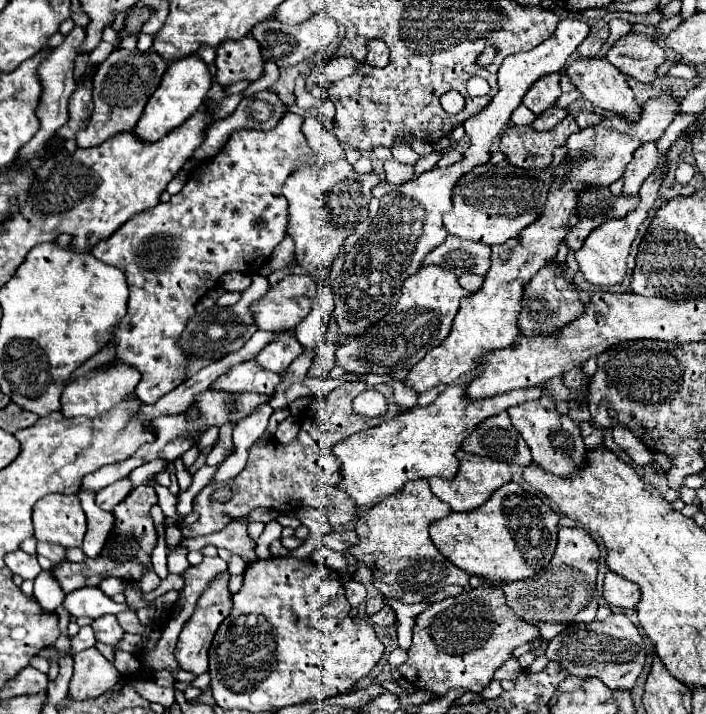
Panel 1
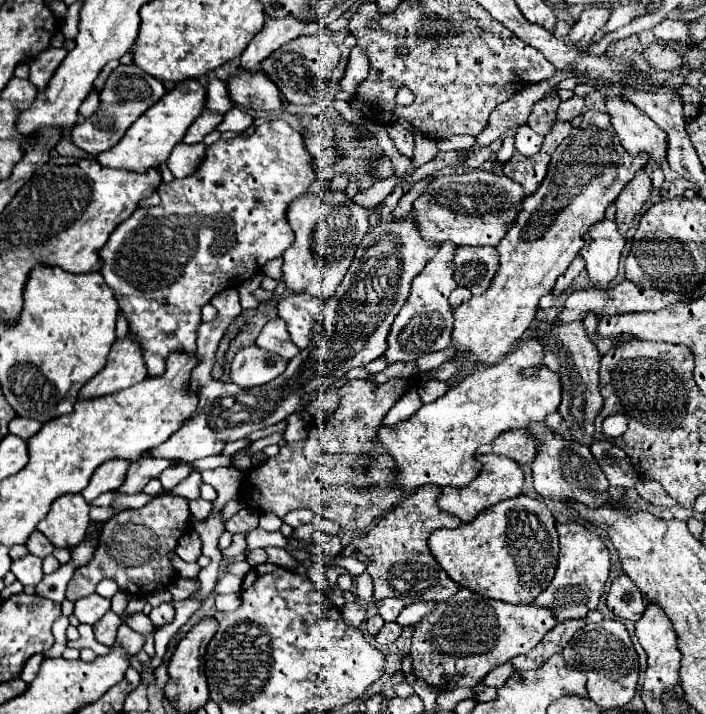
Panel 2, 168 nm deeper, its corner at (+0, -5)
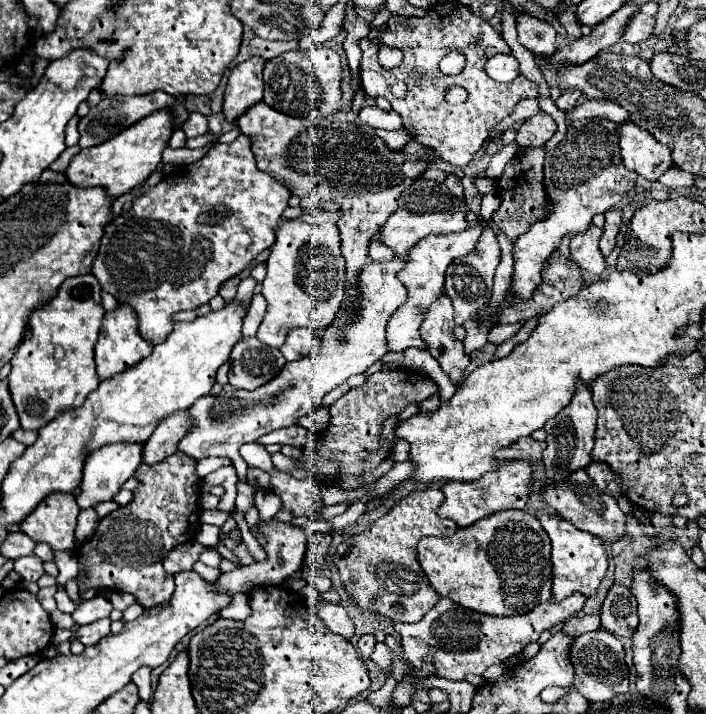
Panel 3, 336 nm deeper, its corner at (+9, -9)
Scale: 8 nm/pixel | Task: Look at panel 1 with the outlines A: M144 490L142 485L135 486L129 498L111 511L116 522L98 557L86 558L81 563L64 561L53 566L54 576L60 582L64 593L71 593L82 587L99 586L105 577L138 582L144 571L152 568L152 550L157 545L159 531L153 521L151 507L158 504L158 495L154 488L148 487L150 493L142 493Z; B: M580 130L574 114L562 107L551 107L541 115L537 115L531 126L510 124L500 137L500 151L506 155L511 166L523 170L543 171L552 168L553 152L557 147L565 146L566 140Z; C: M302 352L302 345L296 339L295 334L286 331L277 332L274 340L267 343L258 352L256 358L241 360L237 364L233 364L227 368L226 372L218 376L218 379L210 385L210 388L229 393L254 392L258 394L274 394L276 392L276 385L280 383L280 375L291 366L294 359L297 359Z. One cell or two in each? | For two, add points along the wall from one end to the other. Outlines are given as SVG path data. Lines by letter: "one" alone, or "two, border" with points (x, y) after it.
A: one
B: two, border (569, 114), (547, 130), (536, 130), (530, 127)
C: two, border (255, 358), (260, 366), (272, 370), (279, 375)

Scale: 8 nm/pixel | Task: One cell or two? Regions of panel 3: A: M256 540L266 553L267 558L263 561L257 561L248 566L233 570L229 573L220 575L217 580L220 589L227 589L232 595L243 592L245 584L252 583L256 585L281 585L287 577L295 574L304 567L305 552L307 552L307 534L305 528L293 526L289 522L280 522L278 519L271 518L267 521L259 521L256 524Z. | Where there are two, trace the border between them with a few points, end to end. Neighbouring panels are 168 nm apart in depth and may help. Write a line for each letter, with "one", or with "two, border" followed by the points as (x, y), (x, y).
A: one

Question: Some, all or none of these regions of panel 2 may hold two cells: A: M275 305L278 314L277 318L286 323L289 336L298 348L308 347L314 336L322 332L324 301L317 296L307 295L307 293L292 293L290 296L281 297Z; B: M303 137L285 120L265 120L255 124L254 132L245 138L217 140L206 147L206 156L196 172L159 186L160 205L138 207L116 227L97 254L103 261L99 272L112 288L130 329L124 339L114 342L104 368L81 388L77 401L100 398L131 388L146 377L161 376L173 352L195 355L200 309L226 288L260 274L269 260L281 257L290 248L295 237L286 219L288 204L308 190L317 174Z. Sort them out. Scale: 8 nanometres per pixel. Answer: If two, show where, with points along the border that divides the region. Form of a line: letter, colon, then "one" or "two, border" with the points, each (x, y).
A: one
B: two, border (129, 332), (129, 335), (138, 344), (147, 376)

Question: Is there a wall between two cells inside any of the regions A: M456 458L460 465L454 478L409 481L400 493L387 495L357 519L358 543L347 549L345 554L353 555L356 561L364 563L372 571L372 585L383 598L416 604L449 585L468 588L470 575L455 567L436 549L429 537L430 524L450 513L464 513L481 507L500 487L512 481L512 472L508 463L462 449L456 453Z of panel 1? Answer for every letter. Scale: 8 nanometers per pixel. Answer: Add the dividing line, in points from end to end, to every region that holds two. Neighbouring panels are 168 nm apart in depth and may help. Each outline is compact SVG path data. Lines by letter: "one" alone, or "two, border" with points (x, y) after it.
A: two, border (429, 480), (429, 489), (438, 498), (443, 500), (452, 512)

